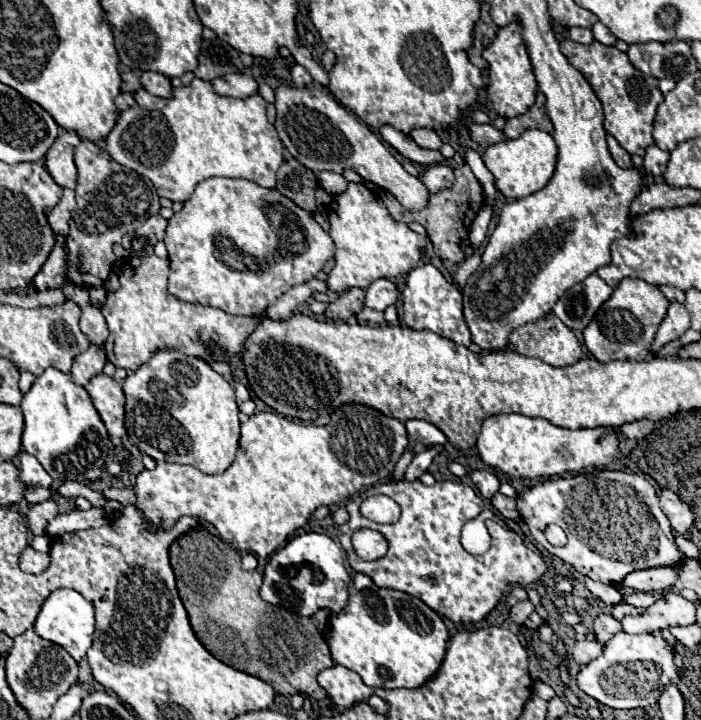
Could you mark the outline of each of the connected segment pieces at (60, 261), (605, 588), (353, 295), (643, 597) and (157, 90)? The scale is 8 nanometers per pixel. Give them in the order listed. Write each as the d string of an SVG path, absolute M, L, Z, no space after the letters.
M64 235L56 237L56 245L52 247L50 251L50 257L46 259L46 263L42 265L42 269L38 271L38 275L34 277L34 285L36 289L44 291L44 289L50 289L50 287L60 287L66 283L66 277L64 277Z
M585 577L584 584L590 593L606 604L618 605L623 602L621 592L612 585L605 585L603 583L596 582L588 577Z
M348 289L342 291L336 299L332 299L326 307L324 317L330 321L346 321L348 317L356 315L364 307L364 291L362 289Z
M637 593L631 595L623 595L624 604L630 604L635 607L648 607L656 602L656 597L649 593Z
M144 71L140 77L140 83L142 83L142 87L146 87L146 91L150 91L156 97L162 97L162 99L172 97L172 83L166 75L160 75L154 71Z

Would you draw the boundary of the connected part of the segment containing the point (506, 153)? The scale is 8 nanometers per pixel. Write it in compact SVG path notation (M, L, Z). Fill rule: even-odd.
M528 129L514 141L506 139L506 141L490 145L486 149L486 153L482 155L482 159L484 159L484 165L488 167L488 171L494 175L498 191L506 199L522 199L522 197L528 197L528 195L540 191L550 181L554 167L556 167L556 153L558 153L556 143L550 133L538 131L538 129Z

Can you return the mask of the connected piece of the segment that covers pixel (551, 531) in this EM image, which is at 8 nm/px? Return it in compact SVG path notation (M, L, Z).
M551 524L546 528L545 536L555 546L564 546L567 543L565 532L555 524Z

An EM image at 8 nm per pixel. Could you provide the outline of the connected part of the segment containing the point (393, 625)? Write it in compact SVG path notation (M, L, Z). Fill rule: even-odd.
M380 587L354 591L346 607L340 611L340 615L330 619L326 635L332 659L336 663L356 671L368 687L382 687L382 689L418 689L426 685L438 673L444 661L448 639L450 635L442 617L436 611L432 611L426 603L408 593Z

